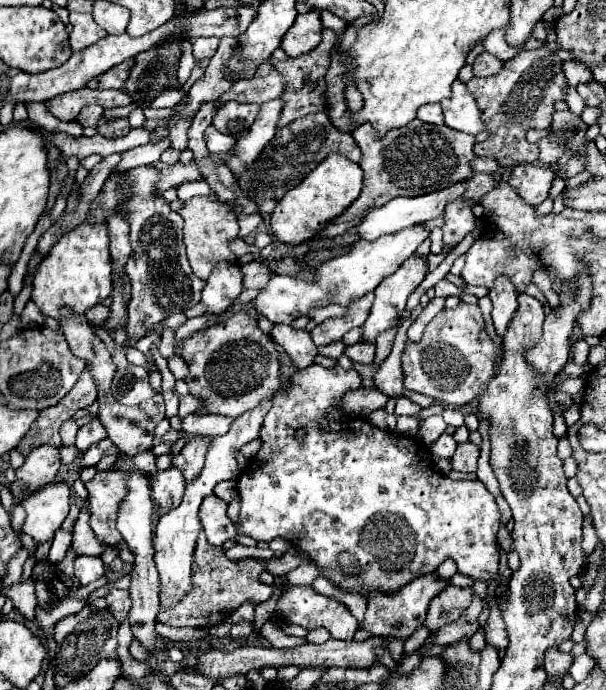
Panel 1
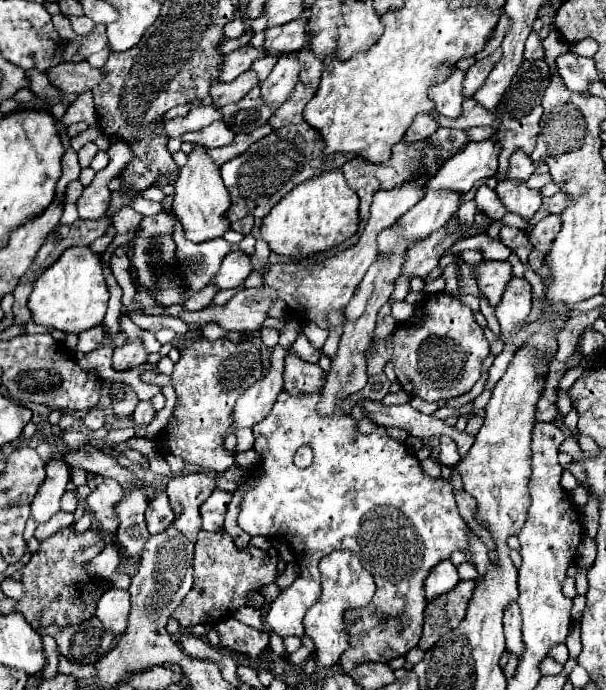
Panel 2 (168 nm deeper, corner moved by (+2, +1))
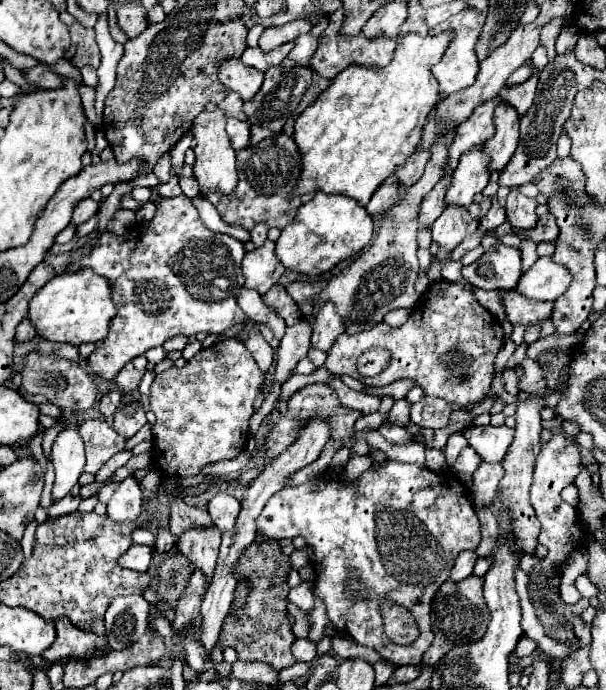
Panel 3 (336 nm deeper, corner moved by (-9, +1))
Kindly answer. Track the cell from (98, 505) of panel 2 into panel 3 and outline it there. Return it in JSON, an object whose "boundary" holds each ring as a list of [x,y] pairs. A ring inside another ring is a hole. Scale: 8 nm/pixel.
{"boundary":[[[133,476],[125,478],[111,500],[107,502],[107,516],[115,522],[123,520],[135,520],[141,514],[141,504],[143,504],[143,492]]]}

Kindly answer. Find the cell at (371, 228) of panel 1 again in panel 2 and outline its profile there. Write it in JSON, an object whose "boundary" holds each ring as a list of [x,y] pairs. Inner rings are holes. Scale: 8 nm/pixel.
{"boundary":[[[496,140],[468,142],[468,148],[452,156],[452,160],[448,160],[432,180],[428,180],[424,190],[452,190],[466,194],[476,182],[496,174],[498,154],[500,146]]]}

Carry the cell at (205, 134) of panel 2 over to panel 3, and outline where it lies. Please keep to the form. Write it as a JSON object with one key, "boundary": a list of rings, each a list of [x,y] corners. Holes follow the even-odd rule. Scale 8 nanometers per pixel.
{"boundary":[[[229,118],[227,120],[227,134],[229,134],[235,150],[241,150],[241,148],[249,146],[249,138],[251,138],[249,122],[241,122],[241,120]]]}

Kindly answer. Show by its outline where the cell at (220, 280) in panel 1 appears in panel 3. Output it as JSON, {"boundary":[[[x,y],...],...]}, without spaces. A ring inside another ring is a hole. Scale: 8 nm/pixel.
{"boundary":[[[267,240],[261,248],[247,252],[243,258],[241,270],[247,278],[245,288],[253,288],[259,294],[265,294],[285,274],[283,264],[275,256],[275,242],[271,240]]]}

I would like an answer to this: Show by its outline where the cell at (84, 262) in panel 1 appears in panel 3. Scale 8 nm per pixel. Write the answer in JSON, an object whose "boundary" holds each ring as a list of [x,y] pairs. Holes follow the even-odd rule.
{"boundary":[[[89,270],[77,274],[63,274],[51,278],[29,302],[27,320],[35,324],[39,336],[49,342],[65,342],[81,346],[87,342],[101,342],[109,332],[115,304],[111,300],[111,288],[103,276],[95,276]]]}

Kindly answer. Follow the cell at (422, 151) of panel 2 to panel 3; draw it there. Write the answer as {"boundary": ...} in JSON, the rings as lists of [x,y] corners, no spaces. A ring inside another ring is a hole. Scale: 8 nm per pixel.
{"boundary":[[[391,176],[391,178],[387,178],[381,186],[379,186],[379,190],[373,194],[373,198],[371,198],[371,202],[365,206],[365,210],[369,212],[369,214],[383,214],[383,212],[387,212],[387,208],[391,208],[395,202],[397,202],[397,192],[395,192],[395,178]]]}

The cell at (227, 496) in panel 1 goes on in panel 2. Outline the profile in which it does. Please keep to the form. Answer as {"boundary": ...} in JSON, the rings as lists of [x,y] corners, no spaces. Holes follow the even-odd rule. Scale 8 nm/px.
{"boundary":[[[204,472],[180,474],[168,482],[168,496],[176,514],[176,528],[180,528],[192,542],[200,532],[200,504],[214,492],[216,480]]]}

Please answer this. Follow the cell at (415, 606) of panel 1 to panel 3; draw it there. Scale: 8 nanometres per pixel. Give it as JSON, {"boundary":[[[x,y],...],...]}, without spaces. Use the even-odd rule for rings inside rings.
{"boundary":[[[461,552],[457,562],[455,562],[455,568],[451,570],[451,576],[449,580],[465,580],[467,576],[471,576],[473,572],[473,566],[477,562],[477,554],[475,552]]]}

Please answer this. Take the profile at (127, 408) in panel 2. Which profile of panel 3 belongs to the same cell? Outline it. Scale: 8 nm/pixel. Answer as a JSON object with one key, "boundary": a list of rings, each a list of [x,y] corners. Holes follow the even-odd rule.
{"boundary":[[[121,400],[117,412],[113,414],[115,432],[127,440],[133,434],[137,434],[145,424],[147,424],[147,418],[145,418],[145,408],[141,406],[141,402],[139,400],[133,400],[133,402]]]}

